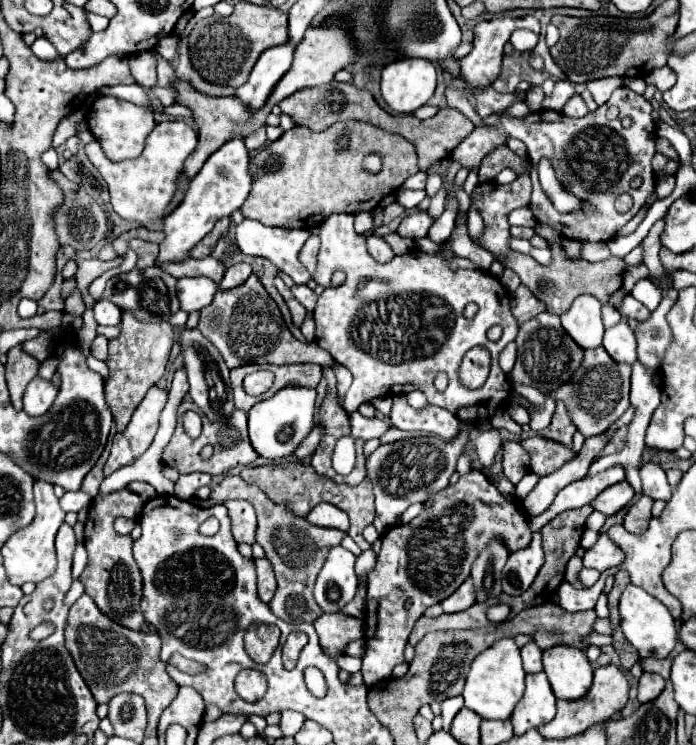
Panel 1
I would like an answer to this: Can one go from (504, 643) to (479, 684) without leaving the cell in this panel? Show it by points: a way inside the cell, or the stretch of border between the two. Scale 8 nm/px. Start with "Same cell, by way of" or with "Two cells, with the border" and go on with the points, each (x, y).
Same cell, by way of (486, 663)

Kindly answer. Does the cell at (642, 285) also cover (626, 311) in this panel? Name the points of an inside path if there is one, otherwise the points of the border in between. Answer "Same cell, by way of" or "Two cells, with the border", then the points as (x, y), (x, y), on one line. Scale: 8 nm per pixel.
Two cells, with the border (630, 295), (633, 296), (633, 298), (639, 300), (639, 302), (642, 302), (650, 311), (652, 311)

